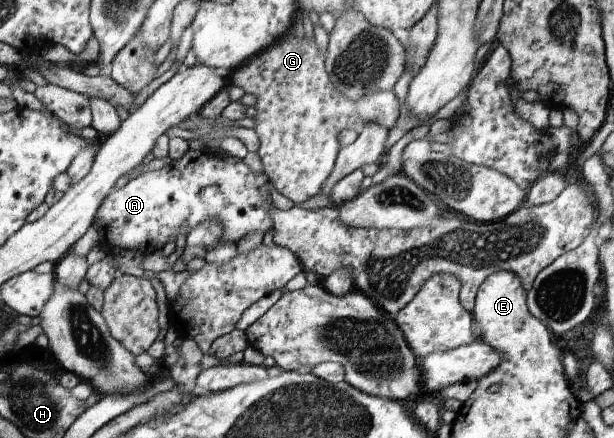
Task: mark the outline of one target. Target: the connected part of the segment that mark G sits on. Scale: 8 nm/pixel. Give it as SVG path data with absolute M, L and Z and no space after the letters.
M292 35L232 71L228 85L240 86L258 98L253 129L259 135L257 152L263 173L280 195L295 204L320 191L335 169L348 129L360 130L366 122L380 122L390 130L400 111L393 91L373 93L357 103L345 99L326 70L326 55L322 57L316 43L308 39L298 41Z

